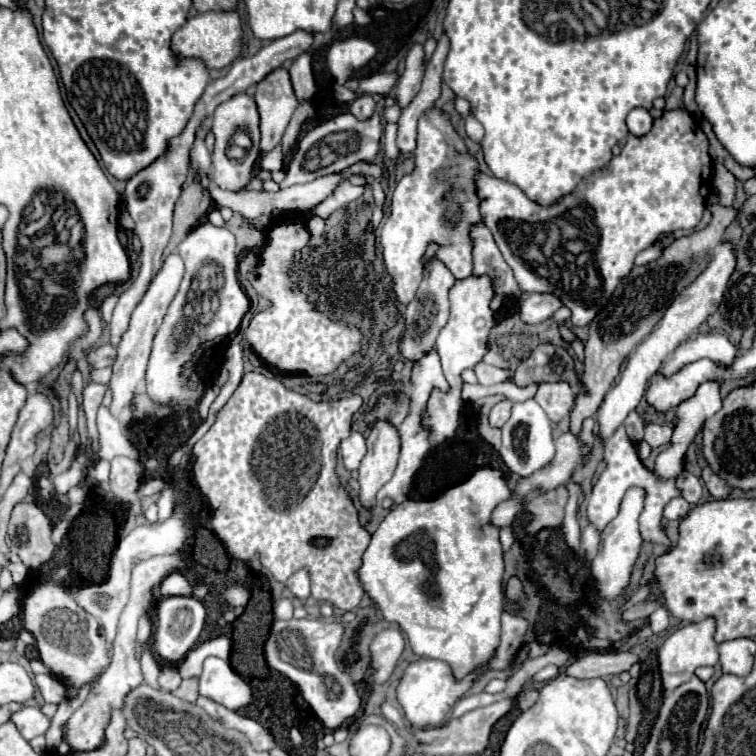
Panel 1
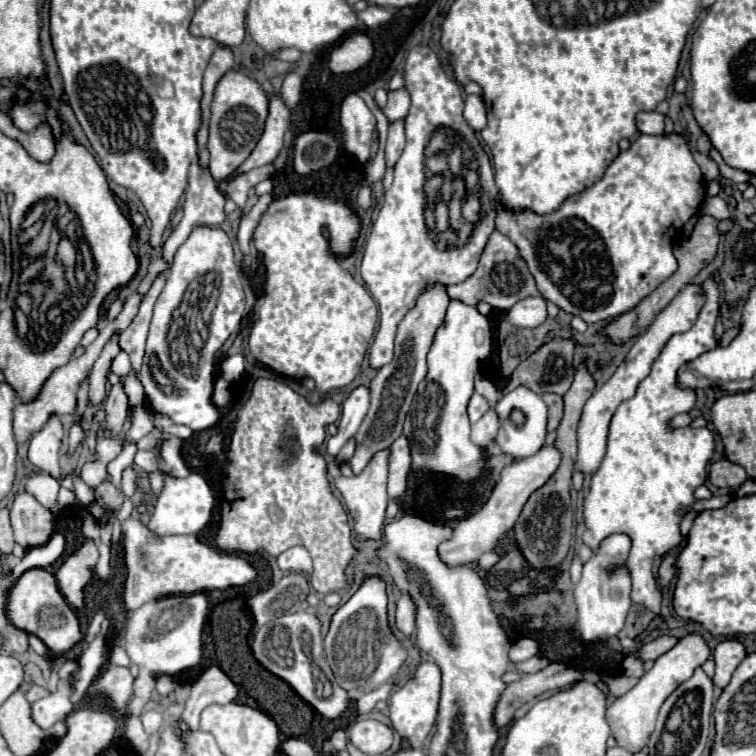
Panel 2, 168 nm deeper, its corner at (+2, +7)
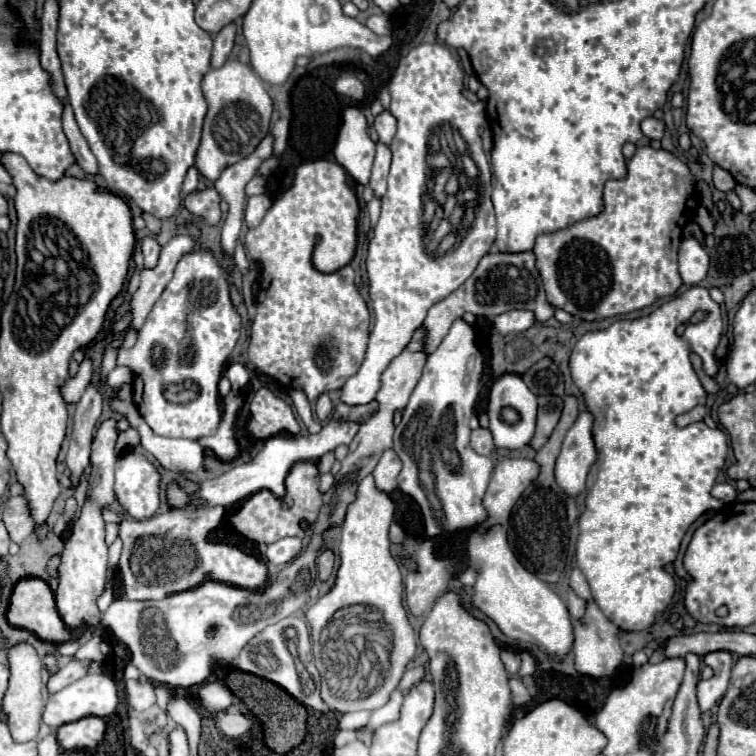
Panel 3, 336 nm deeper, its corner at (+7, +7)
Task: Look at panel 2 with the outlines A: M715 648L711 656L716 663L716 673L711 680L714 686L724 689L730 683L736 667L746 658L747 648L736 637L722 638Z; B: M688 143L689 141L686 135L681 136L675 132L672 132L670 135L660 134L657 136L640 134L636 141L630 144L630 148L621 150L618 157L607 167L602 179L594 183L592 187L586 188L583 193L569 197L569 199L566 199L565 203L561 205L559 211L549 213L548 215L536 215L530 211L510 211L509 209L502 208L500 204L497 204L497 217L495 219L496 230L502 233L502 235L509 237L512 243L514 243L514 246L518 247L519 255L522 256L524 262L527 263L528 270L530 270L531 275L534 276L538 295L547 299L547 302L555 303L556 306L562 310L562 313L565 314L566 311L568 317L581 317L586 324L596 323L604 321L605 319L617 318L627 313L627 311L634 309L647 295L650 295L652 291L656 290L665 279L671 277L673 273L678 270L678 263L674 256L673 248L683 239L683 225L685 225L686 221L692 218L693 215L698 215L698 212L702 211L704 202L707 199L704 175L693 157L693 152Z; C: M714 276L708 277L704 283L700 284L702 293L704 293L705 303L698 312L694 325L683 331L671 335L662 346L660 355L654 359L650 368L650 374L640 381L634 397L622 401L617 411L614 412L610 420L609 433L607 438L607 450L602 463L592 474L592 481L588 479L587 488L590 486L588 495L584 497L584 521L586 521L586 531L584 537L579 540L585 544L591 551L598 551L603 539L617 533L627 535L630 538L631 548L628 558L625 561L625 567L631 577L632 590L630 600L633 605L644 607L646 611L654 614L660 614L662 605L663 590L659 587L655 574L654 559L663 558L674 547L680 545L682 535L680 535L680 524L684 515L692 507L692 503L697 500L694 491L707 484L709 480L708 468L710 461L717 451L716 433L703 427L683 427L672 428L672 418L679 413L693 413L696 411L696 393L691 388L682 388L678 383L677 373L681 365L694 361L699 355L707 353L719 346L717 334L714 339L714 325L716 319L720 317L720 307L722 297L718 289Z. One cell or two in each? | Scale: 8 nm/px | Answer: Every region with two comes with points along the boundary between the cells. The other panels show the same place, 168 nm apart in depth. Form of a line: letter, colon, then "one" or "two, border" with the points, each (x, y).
A: one
B: one
C: one

